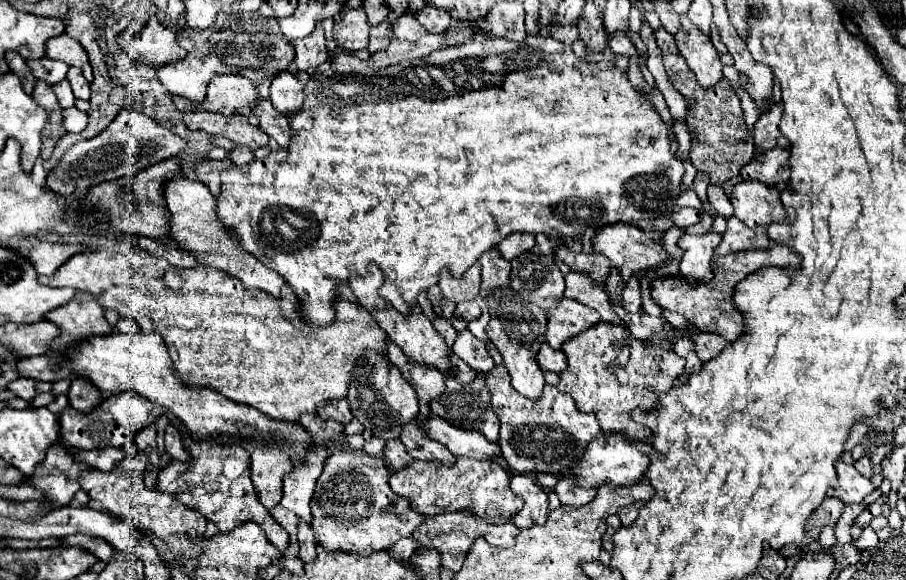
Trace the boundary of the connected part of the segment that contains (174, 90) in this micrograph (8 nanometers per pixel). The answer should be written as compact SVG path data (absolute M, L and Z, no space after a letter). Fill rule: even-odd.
M219 13L215 23L207 29L193 29L189 25L181 25L177 31L179 45L187 51L187 57L179 63L159 67L157 75L163 83L163 87L171 95L187 97L195 103L201 103L205 99L207 85L211 83L213 75L225 75L225 73L239 73L245 75L251 81L263 81L273 79L273 75L281 69L287 69L287 65L293 61L293 47L277 37L277 33L271 35L271 29L277 29L275 25L263 23L261 13Z

